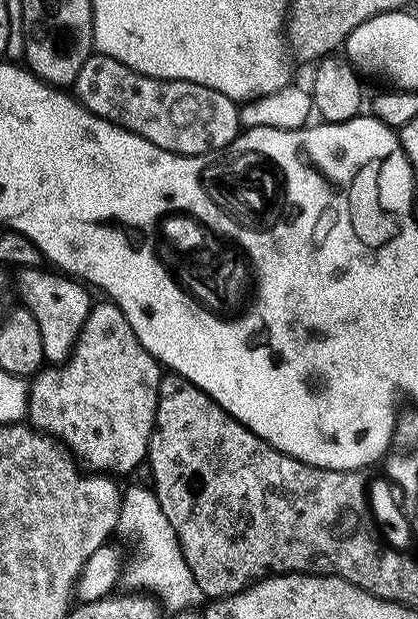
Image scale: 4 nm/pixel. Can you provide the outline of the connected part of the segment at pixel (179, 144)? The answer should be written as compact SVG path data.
M94 53L87 61L83 61L83 69L79 69L79 77L75 84L75 98L93 115L103 117L151 141L151 145L159 145L159 149L176 155L220 153L231 146L243 130L241 115L237 112L240 111L238 104L223 93L207 85L182 79L156 79L123 65L123 61L115 61L115 57L107 57L100 53Z

